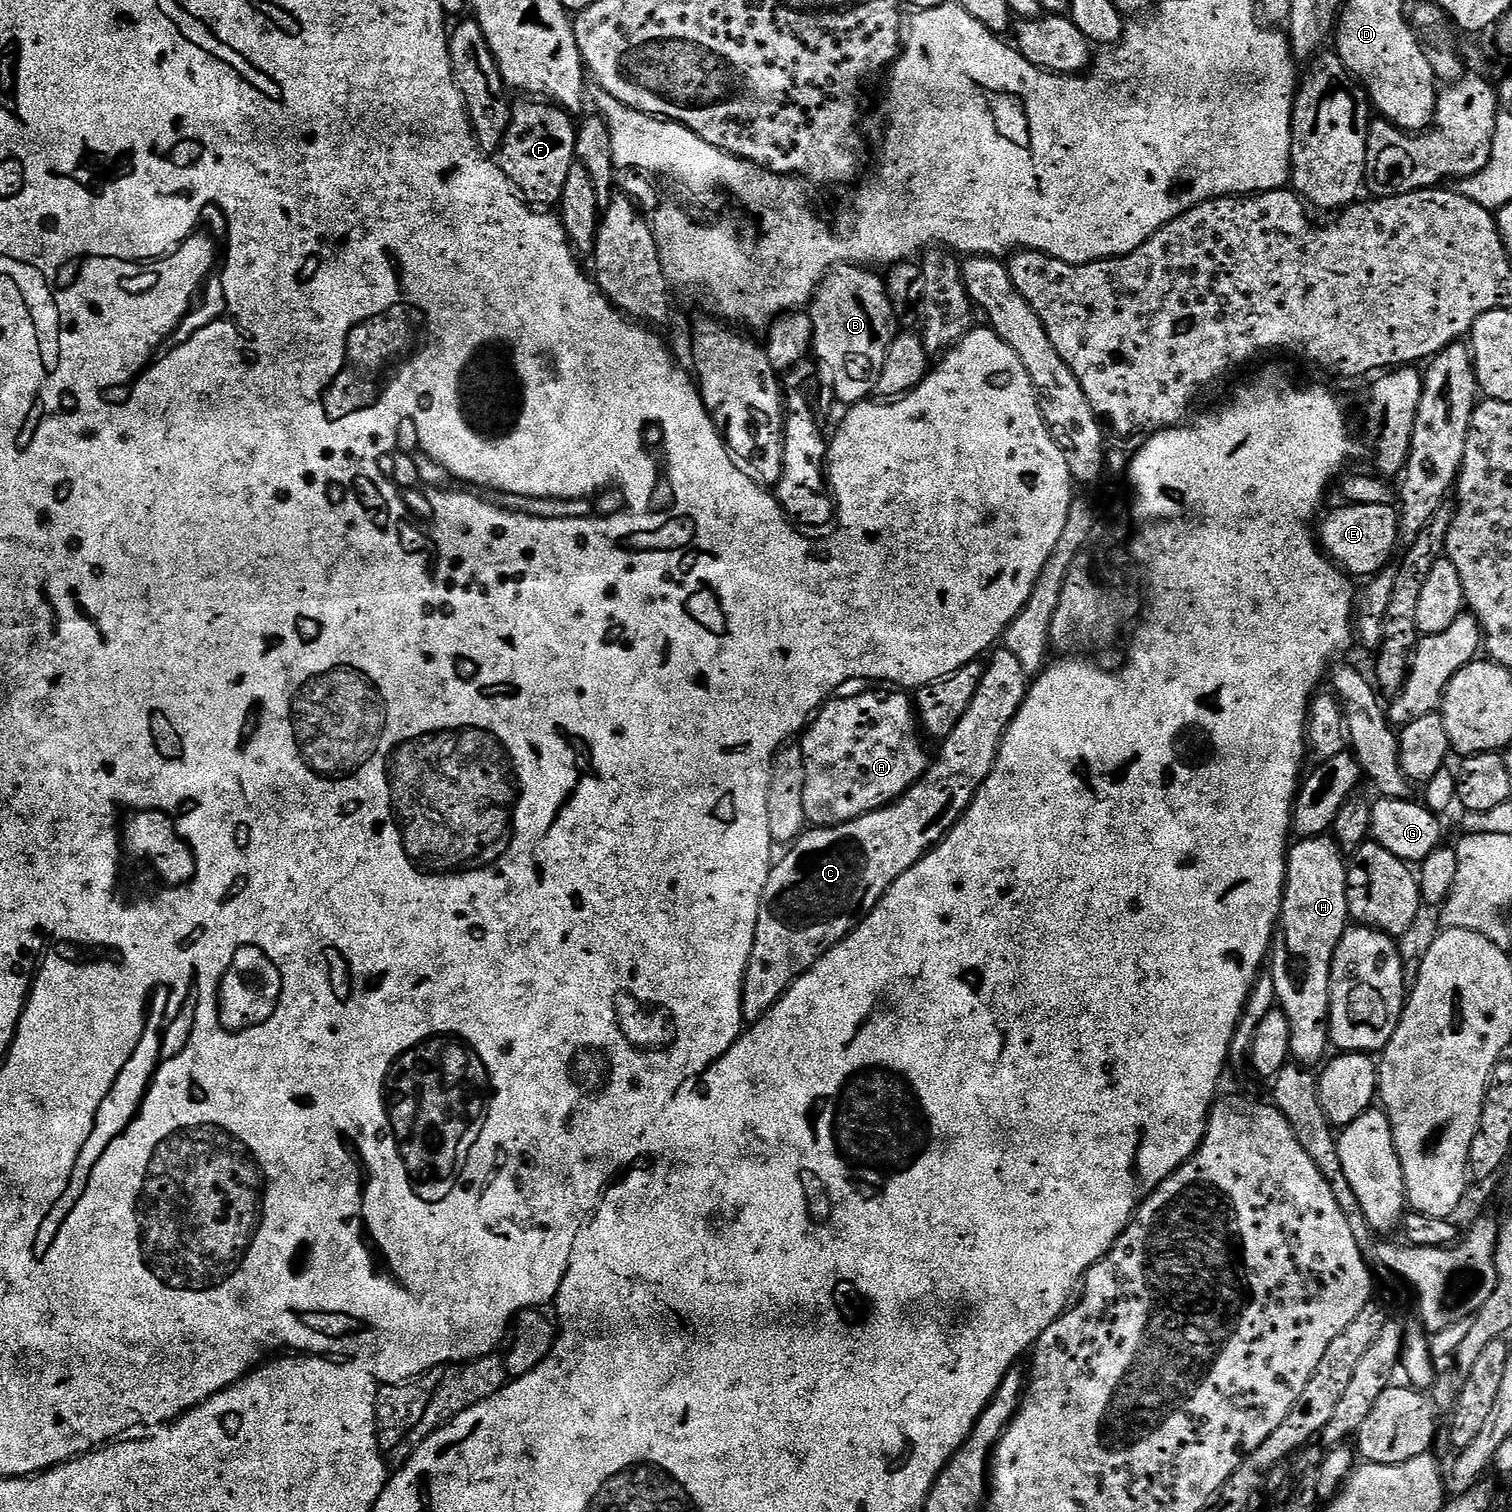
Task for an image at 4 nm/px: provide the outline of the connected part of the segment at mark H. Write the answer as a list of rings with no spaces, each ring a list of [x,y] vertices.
[[[1328,834],[1297,839],[1288,850],[1284,901],[1280,907],[1278,931],[1275,933],[1274,943],[1270,949],[1270,968],[1272,964],[1270,975],[1274,982],[1278,1007],[1290,1022],[1291,1059],[1297,1065],[1313,1066],[1312,1064],[1316,1063],[1319,1065],[1325,1059],[1324,1051],[1330,1048],[1328,1007],[1330,1006],[1332,959],[1342,934],[1349,926],[1348,866],[1339,844]]]

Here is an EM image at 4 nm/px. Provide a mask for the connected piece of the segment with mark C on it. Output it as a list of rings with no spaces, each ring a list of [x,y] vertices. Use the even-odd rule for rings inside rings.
[[[997,647],[984,664],[982,682],[978,682],[978,694],[974,694],[974,702],[970,702],[958,726],[954,726],[954,730],[944,737],[939,745],[940,753],[937,756],[935,753],[918,783],[910,786],[910,790],[885,808],[829,828],[809,827],[785,851],[789,852],[773,863],[760,899],[754,946],[750,950],[744,975],[742,1014],[745,1021],[761,1020],[772,1009],[774,1002],[780,1000],[782,993],[804,972],[810,971],[839,940],[847,938],[862,917],[878,906],[886,890],[890,890],[890,886],[894,886],[894,882],[902,878],[906,870],[910,870],[926,853],[932,851],[960,821],[960,815],[971,806],[976,791],[992,773],[1002,738],[1026,698],[1029,683],[1030,675],[1022,668],[1018,658],[1006,647]]]

